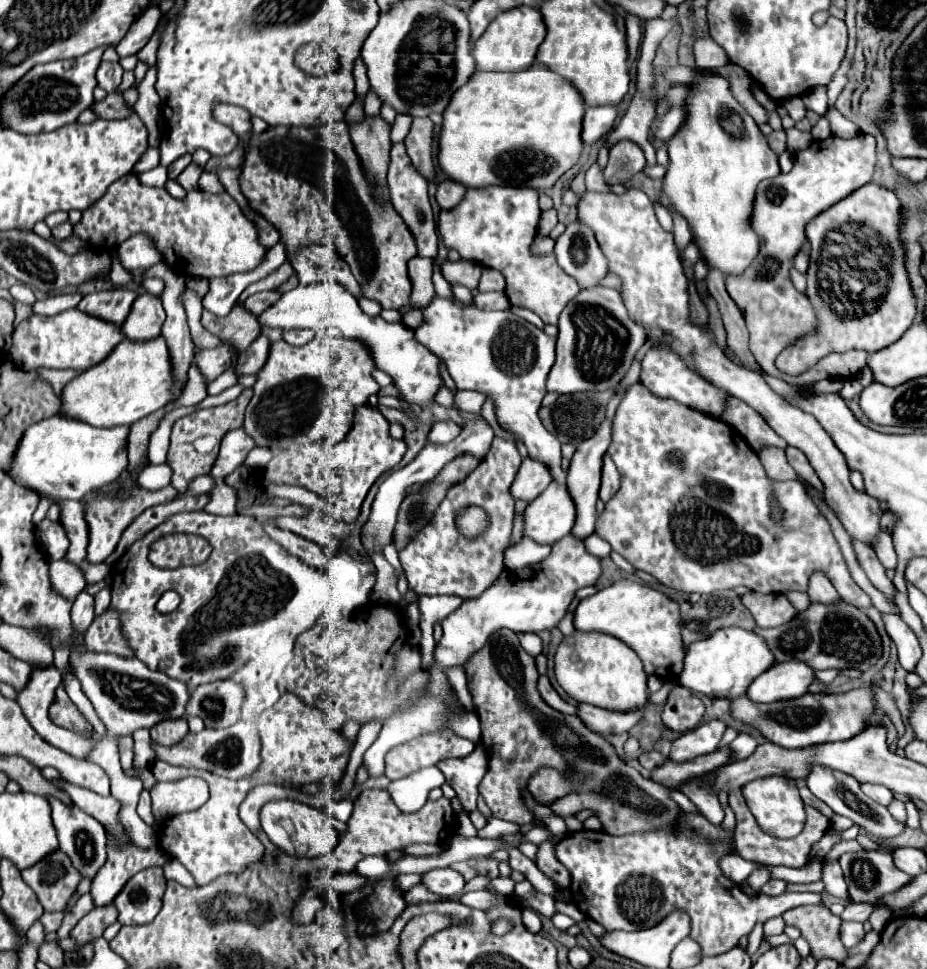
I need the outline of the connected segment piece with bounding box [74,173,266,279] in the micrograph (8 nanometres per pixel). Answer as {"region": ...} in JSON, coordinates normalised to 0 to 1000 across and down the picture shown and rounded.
{"region":[[[147,179],[134,181],[119,191],[114,201],[88,220],[86,230],[80,232],[80,243],[91,251],[101,253],[104,259],[123,259],[142,243],[160,243],[173,259],[175,267],[203,286],[244,286],[274,278],[287,257],[278,251],[276,234],[270,230],[255,207],[246,201],[224,201],[222,197],[203,197],[198,205],[188,205],[177,193],[155,191]]]}

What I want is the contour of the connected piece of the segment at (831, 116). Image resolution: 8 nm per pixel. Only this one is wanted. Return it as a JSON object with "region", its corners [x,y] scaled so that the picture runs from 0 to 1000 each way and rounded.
{"region":[[[895,110],[895,112],[893,112],[891,123],[895,125],[895,133],[898,133],[900,139],[906,139],[906,141],[919,141],[919,139],[923,139],[923,137],[928,135],[926,131],[921,131],[919,125],[915,125],[913,121],[908,121],[908,119],[902,115],[902,110]]]}

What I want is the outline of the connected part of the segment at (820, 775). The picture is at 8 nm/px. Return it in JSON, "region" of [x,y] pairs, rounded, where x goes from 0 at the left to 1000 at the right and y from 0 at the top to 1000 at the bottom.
{"region":[[[878,789],[876,796],[874,796],[874,800],[872,800],[872,804],[869,804],[869,810],[872,810],[872,814],[874,814],[882,825],[887,825],[900,839],[919,845],[919,847],[921,847],[923,851],[928,851],[936,862],[945,862],[947,866],[960,866],[960,864],[971,862],[971,860],[977,856],[975,849],[962,845],[960,837],[958,837],[954,831],[945,829],[943,825],[936,825],[936,820],[930,818],[928,808],[926,808],[919,800],[913,800],[913,798],[908,798],[908,796],[900,796],[900,794],[893,794],[893,792],[882,792],[882,789]]]}

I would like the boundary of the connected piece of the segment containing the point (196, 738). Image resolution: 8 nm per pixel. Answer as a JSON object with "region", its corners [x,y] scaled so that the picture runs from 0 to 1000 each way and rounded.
{"region":[[[257,744],[248,748],[246,752],[220,752],[216,756],[203,756],[194,767],[186,771],[173,771],[170,767],[164,767],[164,773],[168,777],[168,783],[186,787],[186,789],[196,789],[196,792],[211,792],[211,794],[222,794],[239,802],[248,804],[259,804],[270,800],[278,789],[280,789],[280,765],[276,759],[274,746]]]}

